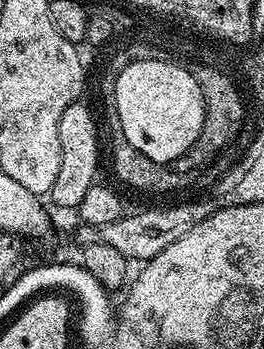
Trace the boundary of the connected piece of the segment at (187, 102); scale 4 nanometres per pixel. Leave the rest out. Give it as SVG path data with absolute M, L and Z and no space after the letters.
M168 61L132 63L116 80L114 92L124 138L156 163L169 165L180 158L204 126L204 98L196 78Z

